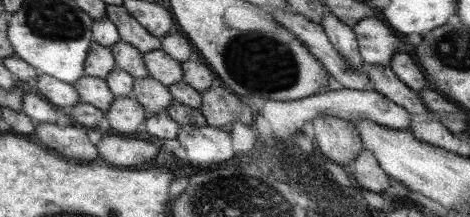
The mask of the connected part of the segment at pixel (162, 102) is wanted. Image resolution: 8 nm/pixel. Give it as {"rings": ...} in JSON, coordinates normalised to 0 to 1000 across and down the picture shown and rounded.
{"rings":[[[317,346],[304,364],[285,364],[274,447],[285,447],[319,530],[351,521],[351,502],[368,465],[357,401]]]}

